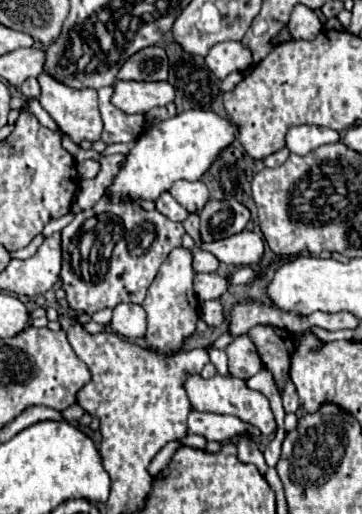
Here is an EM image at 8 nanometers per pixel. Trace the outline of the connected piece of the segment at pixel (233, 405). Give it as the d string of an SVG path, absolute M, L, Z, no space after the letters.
M194 373L194 375L186 377L184 389L186 389L188 399L192 403L192 409L196 409L196 411L234 415L234 417L258 427L262 431L262 435L270 435L270 433L276 431L276 421L274 421L268 399L260 391L248 389L246 383L242 379L238 379L238 377L216 374L216 377L212 377L212 379L202 379L198 373Z

